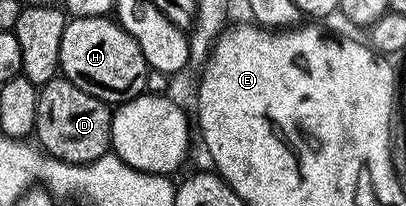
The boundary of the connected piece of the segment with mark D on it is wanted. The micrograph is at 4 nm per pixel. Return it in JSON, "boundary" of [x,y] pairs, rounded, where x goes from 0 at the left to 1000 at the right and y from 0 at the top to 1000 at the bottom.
{"boundary":[[[140,379],[96,413],[84,680],[131,777],[219,796],[268,752],[276,709],[278,529],[259,485],[192,437],[182,398]]]}

